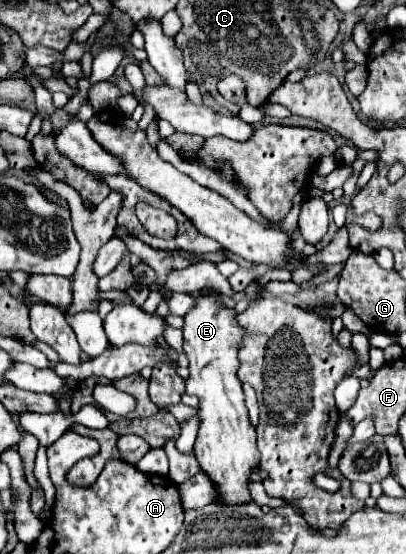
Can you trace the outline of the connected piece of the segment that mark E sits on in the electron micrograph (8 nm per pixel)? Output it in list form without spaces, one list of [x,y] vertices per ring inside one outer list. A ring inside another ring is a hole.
[[[202,288],[194,298],[194,308],[184,316],[184,354],[188,358],[186,394],[198,398],[198,436],[194,454],[202,470],[218,482],[222,502],[244,504],[250,502],[248,476],[258,466],[256,432],[250,424],[248,410],[244,406],[242,384],[236,378],[238,370],[238,346],[246,336],[246,330],[236,320],[236,310],[226,308],[218,290]]]

